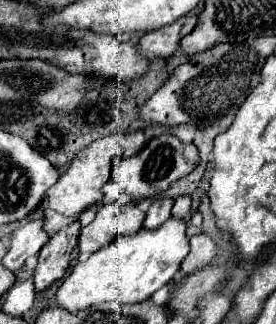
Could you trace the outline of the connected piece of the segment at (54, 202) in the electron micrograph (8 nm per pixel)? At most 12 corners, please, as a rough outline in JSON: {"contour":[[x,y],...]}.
{"contour":[[142,130],[80,150],[46,192],[44,230],[54,236],[102,200],[114,158],[140,152]]}

